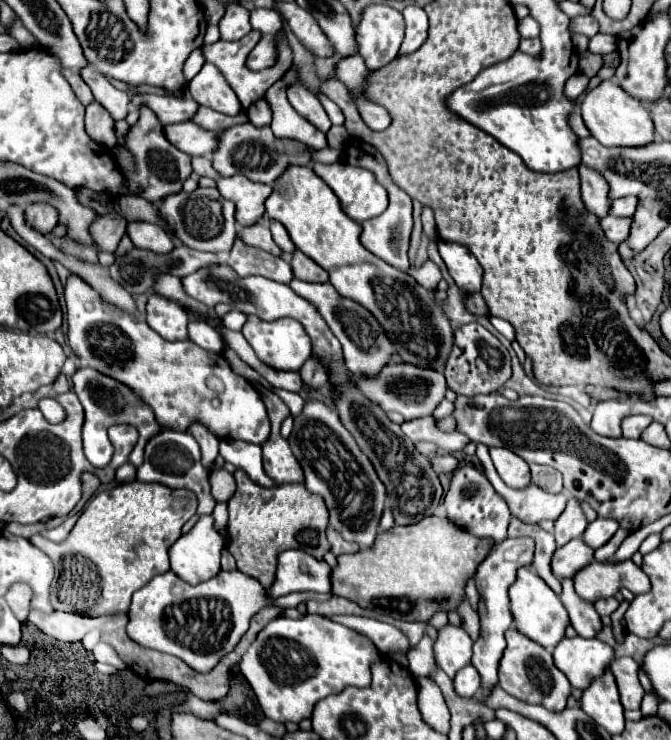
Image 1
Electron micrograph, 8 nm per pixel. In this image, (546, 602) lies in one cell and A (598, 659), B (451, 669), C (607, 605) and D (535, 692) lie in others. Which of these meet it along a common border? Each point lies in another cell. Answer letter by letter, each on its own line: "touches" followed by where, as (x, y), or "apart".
A: touches (557, 643)
B: apart
C: apart
D: touches (531, 639)

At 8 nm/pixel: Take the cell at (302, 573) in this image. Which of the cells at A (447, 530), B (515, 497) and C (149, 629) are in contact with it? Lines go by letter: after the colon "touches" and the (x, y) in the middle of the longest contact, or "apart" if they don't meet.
A: touches (330, 580)
B: apart
C: touches (294, 592)

